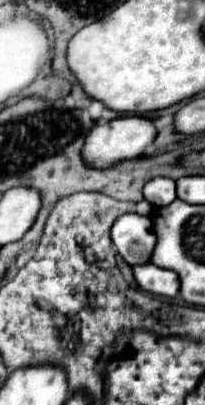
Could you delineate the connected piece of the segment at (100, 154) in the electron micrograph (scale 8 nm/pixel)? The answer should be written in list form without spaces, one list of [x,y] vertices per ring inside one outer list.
[[[121,116],[107,124],[97,124],[93,126],[93,132],[89,132],[89,140],[85,140],[85,162],[89,168],[109,168],[109,164],[117,164],[117,160],[133,160],[141,156],[155,136],[157,130],[153,122],[139,116]]]

